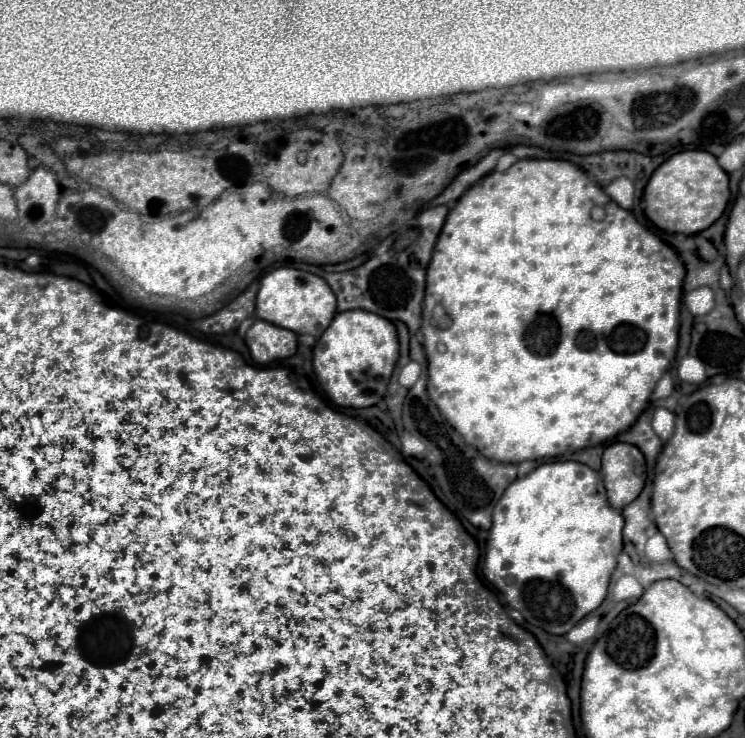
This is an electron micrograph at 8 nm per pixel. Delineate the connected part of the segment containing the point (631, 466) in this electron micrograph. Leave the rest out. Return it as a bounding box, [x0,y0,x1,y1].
[603,442,645,510]

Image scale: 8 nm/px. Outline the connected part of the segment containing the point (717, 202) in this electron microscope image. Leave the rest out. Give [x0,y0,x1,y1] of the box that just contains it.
[645,150,729,234]

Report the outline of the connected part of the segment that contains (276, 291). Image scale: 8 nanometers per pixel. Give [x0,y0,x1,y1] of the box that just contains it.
[255,268,337,338]

